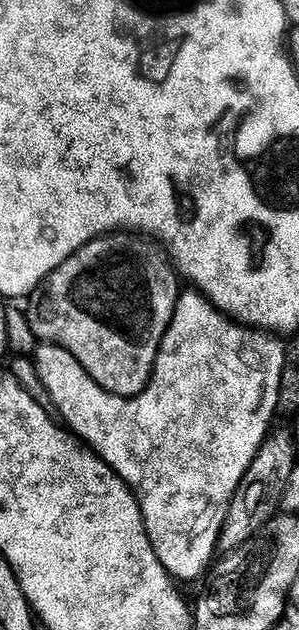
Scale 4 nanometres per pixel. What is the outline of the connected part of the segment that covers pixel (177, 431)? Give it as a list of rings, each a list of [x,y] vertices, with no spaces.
[[[164,337],[164,341],[169,343],[169,347],[161,347],[159,356],[155,362],[155,368],[151,374],[151,383],[145,391],[140,395],[134,395],[131,399],[126,399],[120,395],[110,395],[105,388],[97,385],[97,381],[93,381],[93,377],[89,377],[89,373],[79,364],[73,357],[73,353],[69,353],[63,347],[54,345],[43,345],[38,348],[37,359],[39,363],[39,379],[43,382],[43,387],[47,390],[47,395],[51,398],[50,406],[57,412],[58,418],[86,446],[90,447],[100,459],[115,470],[115,474],[123,478],[123,482],[130,487],[135,500],[139,503],[139,508],[143,514],[145,521],[145,529],[149,541],[153,545],[153,549],[157,553],[157,557],[161,561],[161,565],[165,565],[170,569],[171,578],[176,581],[182,579],[199,579],[203,575],[203,571],[199,567],[195,567],[198,563],[203,563],[206,559],[214,560],[217,555],[219,546],[219,535],[223,532],[225,525],[225,517],[229,513],[229,505],[233,501],[233,497],[237,493],[237,489],[241,485],[241,481],[245,477],[245,473],[249,469],[249,465],[253,461],[253,457],[259,451],[259,447],[266,441],[269,432],[272,430],[271,418],[277,415],[279,411],[279,397],[227,397],[227,381],[225,377],[221,377],[221,373],[175,373],[175,353],[177,353],[177,339],[169,339]]]

